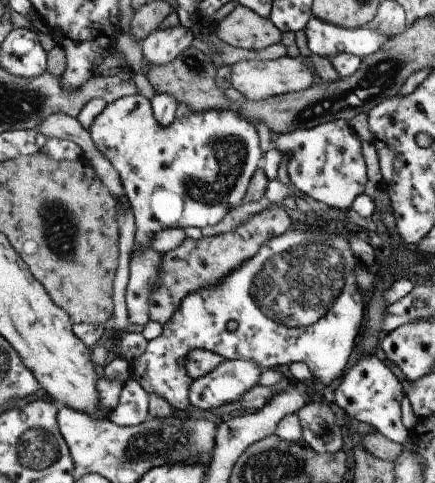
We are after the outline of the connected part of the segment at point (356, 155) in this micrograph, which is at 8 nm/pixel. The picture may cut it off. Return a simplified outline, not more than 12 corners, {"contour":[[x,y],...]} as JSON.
{"contour":[[350,123],[272,135],[291,183],[349,211],[368,181]]}

